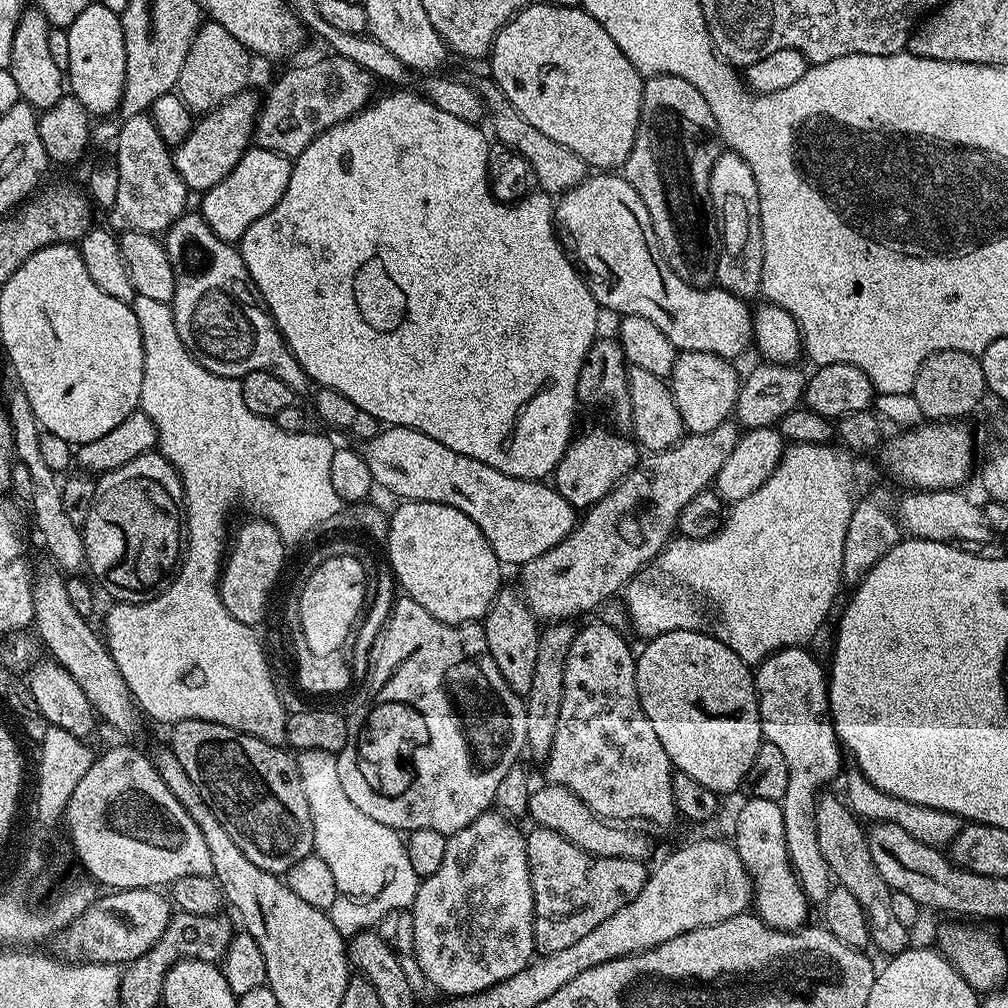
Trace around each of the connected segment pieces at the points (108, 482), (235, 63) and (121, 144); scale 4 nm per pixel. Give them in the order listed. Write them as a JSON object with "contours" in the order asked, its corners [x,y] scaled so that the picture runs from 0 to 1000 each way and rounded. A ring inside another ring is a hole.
{"contours":[[[[152,446],[125,458],[112,468],[104,468],[95,476],[95,485],[93,486],[93,502],[89,502],[89,511],[81,522],[81,529],[84,540],[84,554],[86,556],[86,566],[91,566],[90,574],[103,582],[103,587],[107,591],[112,591],[112,596],[120,599],[140,599],[146,595],[152,595],[157,589],[161,589],[170,581],[172,573],[179,567],[181,559],[181,549],[185,543],[185,517],[183,515],[183,483],[179,477],[179,471],[173,466],[173,462],[164,452],[160,452],[158,447]]],[[[199,23],[194,32],[192,42],[185,54],[185,62],[181,62],[181,69],[177,73],[174,90],[191,113],[211,111],[215,105],[222,103],[232,93],[243,90],[247,86],[246,78],[250,75],[251,53],[228,34],[219,24]]],[[[150,114],[129,115],[122,122],[113,140],[113,161],[119,174],[113,209],[128,230],[162,232],[178,214],[184,213],[188,188],[171,163],[171,151],[161,141]]]]}

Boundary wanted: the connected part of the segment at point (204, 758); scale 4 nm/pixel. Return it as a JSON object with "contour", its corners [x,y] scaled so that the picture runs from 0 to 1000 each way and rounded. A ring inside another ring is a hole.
{"contour":[[[182,714],[170,719],[169,726],[173,752],[181,756],[181,764],[185,764],[196,788],[200,788],[208,804],[212,804],[216,815],[220,815],[220,823],[228,827],[232,839],[236,839],[236,843],[240,843],[252,859],[265,865],[284,867],[292,855],[300,855],[300,851],[311,848],[312,821],[308,802],[304,800],[294,750],[289,745],[281,746],[283,743],[277,738],[265,738],[254,730],[203,714]]]}

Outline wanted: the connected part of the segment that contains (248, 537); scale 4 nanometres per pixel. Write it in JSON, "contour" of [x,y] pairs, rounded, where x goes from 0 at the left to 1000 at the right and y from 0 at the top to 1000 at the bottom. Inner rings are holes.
{"contour":[[[261,514],[246,516],[234,529],[228,532],[228,539],[224,544],[224,551],[220,557],[216,582],[220,601],[228,605],[236,617],[247,621],[255,621],[262,615],[266,607],[266,594],[270,591],[270,582],[282,563],[282,535],[276,530],[271,520]]]}

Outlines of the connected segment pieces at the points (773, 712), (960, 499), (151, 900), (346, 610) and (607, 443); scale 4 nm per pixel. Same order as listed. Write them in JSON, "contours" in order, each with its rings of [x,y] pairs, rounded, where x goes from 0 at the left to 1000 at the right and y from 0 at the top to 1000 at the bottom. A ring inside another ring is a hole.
{"contours":[[[[799,642],[774,643],[749,662],[747,675],[753,696],[755,731],[779,749],[784,767],[780,787],[772,796],[777,812],[779,848],[795,886],[803,896],[816,897],[827,871],[813,842],[811,796],[815,783],[835,762],[836,739],[826,722],[821,694],[820,666]]],[[[933,484],[930,488],[905,486],[891,496],[891,515],[893,523],[902,533],[910,536],[926,536],[927,538],[970,538],[974,542],[986,535],[984,524],[975,503],[967,500],[956,486]]],[[[121,881],[107,883],[103,890],[91,897],[73,915],[51,930],[51,943],[69,956],[113,956],[126,958],[161,931],[173,908],[172,898],[162,884],[153,881]]],[[[349,553],[326,554],[304,573],[298,593],[296,624],[303,630],[304,640],[312,649],[331,649],[343,640],[343,629],[351,612],[357,608],[363,593],[363,565]]],[[[587,427],[576,434],[574,432],[564,440],[549,468],[548,478],[552,487],[572,506],[581,506],[592,499],[634,458],[635,446],[630,438],[601,427]]]]}

